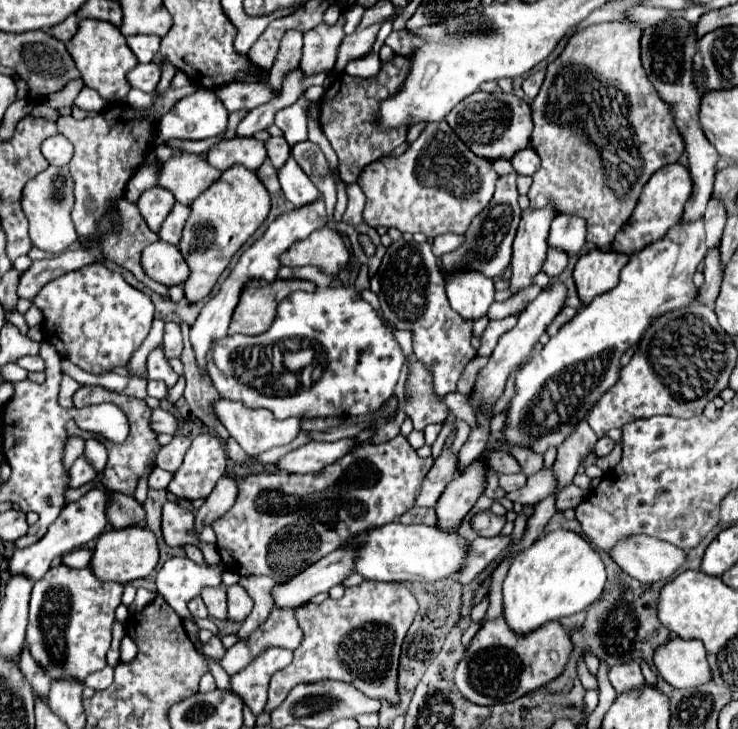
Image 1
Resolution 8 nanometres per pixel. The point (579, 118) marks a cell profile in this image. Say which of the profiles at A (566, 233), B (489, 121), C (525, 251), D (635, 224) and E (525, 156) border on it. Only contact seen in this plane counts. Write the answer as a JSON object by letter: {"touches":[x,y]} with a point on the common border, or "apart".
{"A":{"touches":[578,217]},"B":{"touches":[532,122]},"C":{"touches":[543,207]},"D":{"touches":[638,198]},"E":{"touches":[537,156]}}

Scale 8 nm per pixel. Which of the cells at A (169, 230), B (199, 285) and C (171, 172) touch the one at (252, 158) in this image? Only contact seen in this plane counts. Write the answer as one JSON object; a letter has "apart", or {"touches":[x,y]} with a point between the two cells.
{"A":"apart","B":{"touches":[240,165]},"C":{"touches":[213,166]}}

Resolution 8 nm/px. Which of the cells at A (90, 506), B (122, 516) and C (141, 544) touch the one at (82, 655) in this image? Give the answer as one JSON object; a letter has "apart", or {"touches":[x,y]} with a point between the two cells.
{"A":{"touches":[43,575]},"B":"apart","C":{"touches":[103,579]}}

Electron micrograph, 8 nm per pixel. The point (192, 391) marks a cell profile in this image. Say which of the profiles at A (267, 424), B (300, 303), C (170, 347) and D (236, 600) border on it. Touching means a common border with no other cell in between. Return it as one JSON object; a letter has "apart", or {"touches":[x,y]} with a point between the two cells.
{"A":{"touches":[217,416]},"B":{"touches":[213,383]},"C":{"touches":[182,340]},"D":"apart"}

